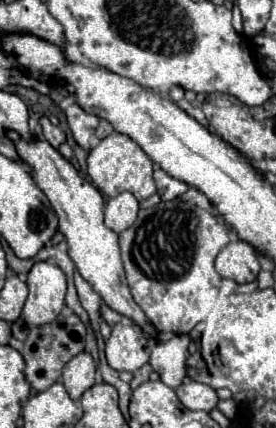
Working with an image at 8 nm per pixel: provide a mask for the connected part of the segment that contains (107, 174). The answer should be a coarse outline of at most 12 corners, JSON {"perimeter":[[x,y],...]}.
{"perimeter":[[128,135],[104,137],[87,175],[107,197],[156,193],[154,163]]}

